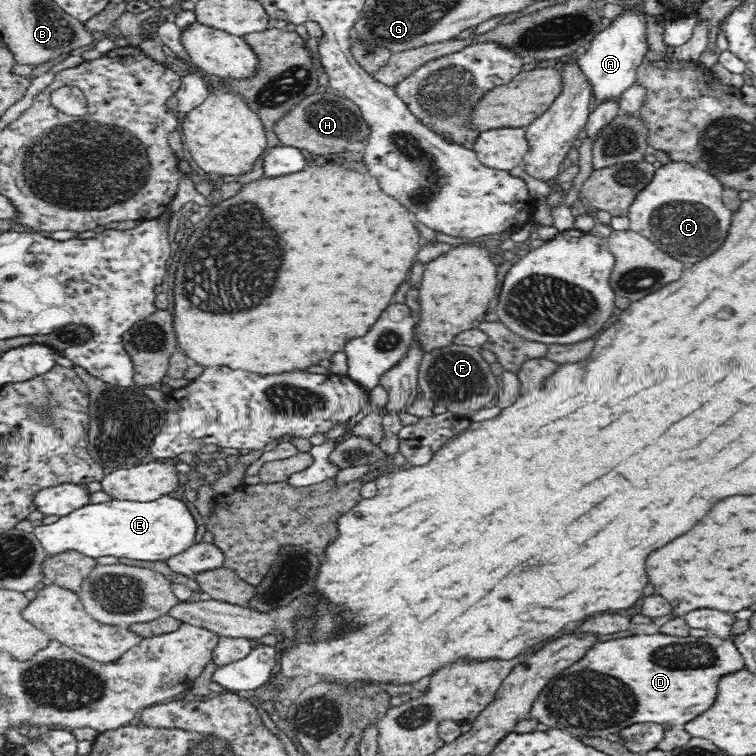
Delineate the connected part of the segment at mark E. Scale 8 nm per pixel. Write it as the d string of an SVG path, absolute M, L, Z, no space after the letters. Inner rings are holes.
M169 495L150 502L112 499L99 504L86 504L51 524L42 523L34 528L34 534L51 556L76 551L93 559L116 556L119 559L156 562L167 561L194 544L196 521L185 501Z

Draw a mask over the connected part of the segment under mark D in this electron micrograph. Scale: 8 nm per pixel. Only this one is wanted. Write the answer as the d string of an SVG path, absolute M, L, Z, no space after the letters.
M656 633L652 635L632 635L614 640L608 640L608 642L598 642L596 646L592 646L588 650L588 654L584 655L584 658L576 664L571 664L566 670L558 673L554 678L550 679L550 682L542 688L542 692L538 694L536 702L532 704L532 710L528 714L527 719L536 717L538 722L550 726L550 728L560 729L568 732L568 734L580 738L583 736L588 737L602 737L606 738L608 735L618 733L632 724L651 722L656 724L670 724L673 727L683 726L689 723L690 720L694 720L697 716L700 716L702 712L706 712L708 708L712 707L717 700L718 692L720 691L721 679L725 676L736 674L738 671L745 670L745 660L742 653L738 650L734 641L728 639L722 639L718 636L704 636L696 638L694 636L672 636L670 634Z

